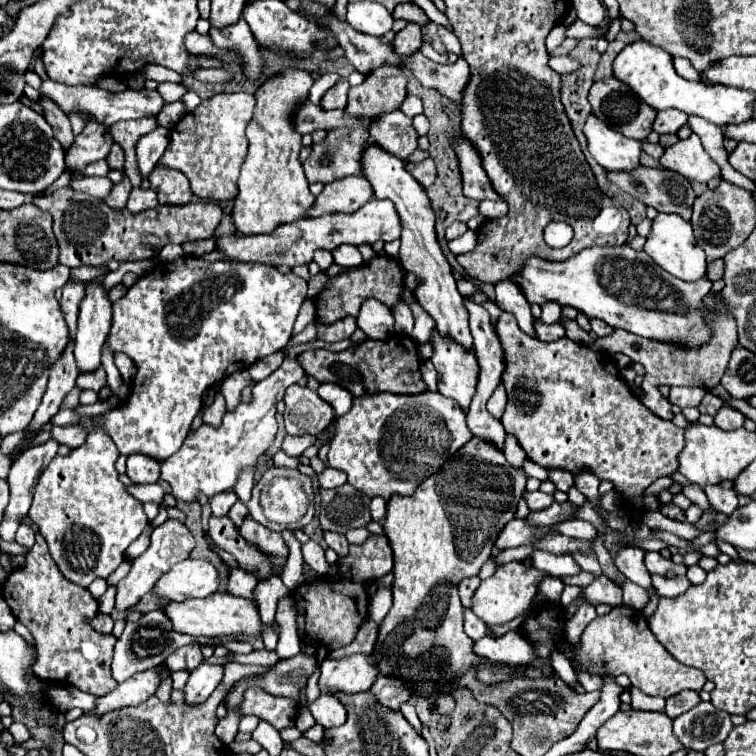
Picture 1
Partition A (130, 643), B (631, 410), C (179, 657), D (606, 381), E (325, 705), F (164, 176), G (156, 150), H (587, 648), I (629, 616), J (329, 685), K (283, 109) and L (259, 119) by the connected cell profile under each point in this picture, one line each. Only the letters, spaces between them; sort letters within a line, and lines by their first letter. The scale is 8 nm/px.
A
B D
C
E
F
G
H I
J
K L

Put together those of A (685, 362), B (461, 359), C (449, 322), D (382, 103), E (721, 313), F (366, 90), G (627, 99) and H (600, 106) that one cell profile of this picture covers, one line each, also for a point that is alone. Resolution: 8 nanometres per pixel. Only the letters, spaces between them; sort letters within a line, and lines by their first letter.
A E
B
C
D F
G H

